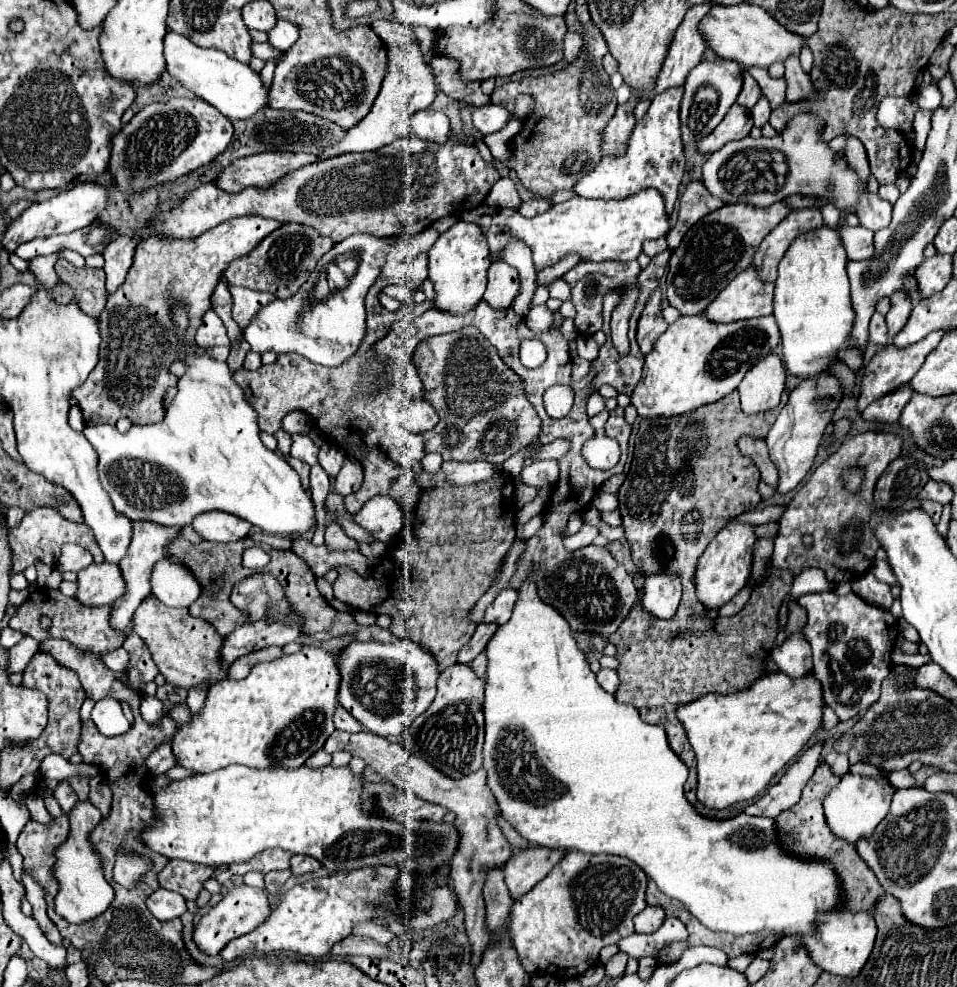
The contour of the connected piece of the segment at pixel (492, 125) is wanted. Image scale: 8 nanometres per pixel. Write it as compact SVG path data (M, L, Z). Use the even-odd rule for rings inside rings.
M485 105L473 111L473 125L483 135L501 131L509 121L511 121L511 113L501 105Z

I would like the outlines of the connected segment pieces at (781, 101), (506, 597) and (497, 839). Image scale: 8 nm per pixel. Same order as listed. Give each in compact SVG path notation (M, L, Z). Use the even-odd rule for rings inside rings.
M747 67L747 71L753 75L753 79L757 79L761 91L765 93L773 109L785 105L785 79L773 79L769 77L767 69L759 69L759 67Z
M511 587L503 589L501 595L497 595L497 599L487 607L485 611L485 623L499 623L503 625L509 617L511 617L511 609L515 605L515 591Z
M335 731L327 739L323 749L327 753L347 751L351 755L357 755L369 767L373 767L377 773L381 773L387 781L391 781L397 789L415 793L419 799L447 807L449 811L453 811L457 815L457 819L453 823L457 825L457 829L461 833L461 843L459 843L455 859L451 863L451 879L453 879L451 885L453 885L453 891L457 893L457 899L459 899L463 911L465 911L467 937L473 947L471 965L477 967L477 963L481 961L481 953L489 943L487 929L485 929L485 903L483 903L483 895L481 895L485 875L493 867L503 869L511 857L511 847L509 847L509 843L497 823L497 817L499 817L497 799L493 797L493 793L485 785L485 769L479 769L473 775L467 775L465 779L449 779L447 775L441 775L441 771L437 771L435 767L431 767L423 759L417 759L415 755L411 755L401 745L389 743L387 739L367 733L367 731L359 731L359 733Z

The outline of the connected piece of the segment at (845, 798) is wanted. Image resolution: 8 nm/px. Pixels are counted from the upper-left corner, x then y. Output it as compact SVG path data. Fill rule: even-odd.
M853 773L843 775L841 783L829 793L829 797L825 799L825 805L823 805L829 829L837 837L843 837L849 843L855 843L861 837L869 837L873 833L873 829L879 825L879 821L887 815L893 791L895 791L895 787L881 785L871 777L861 777L861 775L853 775Z

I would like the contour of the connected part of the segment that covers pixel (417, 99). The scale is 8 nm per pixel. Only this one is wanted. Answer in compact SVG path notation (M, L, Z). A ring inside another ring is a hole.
M409 41L405 49L387 47L387 59L389 59L387 75L381 85L381 93L377 95L369 115L359 125L351 127L343 141L339 141L335 147L325 149L325 153L319 155L319 159L327 159L331 155L339 155L347 151L373 151L387 143L393 143L395 139L407 137L411 133L411 117L433 103L437 95L435 75L431 65L423 57L419 41Z

